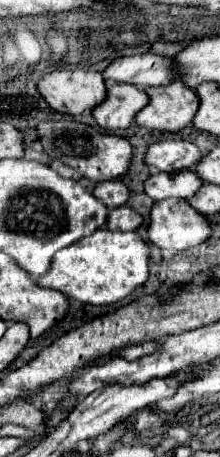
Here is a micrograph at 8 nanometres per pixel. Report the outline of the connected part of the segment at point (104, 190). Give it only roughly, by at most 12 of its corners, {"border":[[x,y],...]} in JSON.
{"border":[[119,180],[97,182],[93,196],[111,210],[129,200],[129,190]]}

